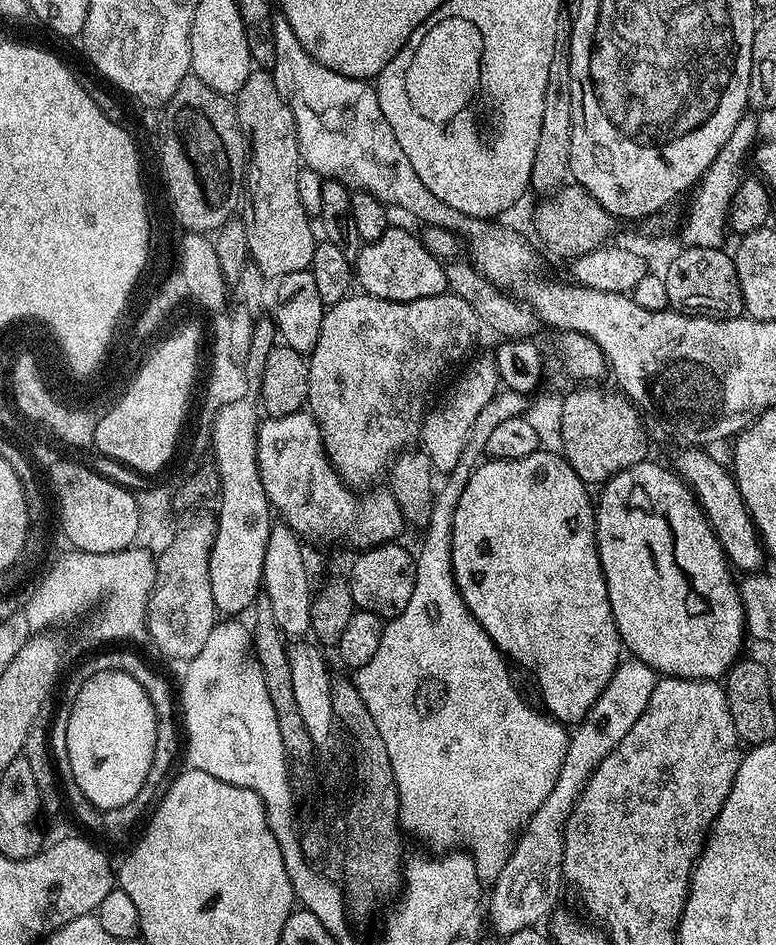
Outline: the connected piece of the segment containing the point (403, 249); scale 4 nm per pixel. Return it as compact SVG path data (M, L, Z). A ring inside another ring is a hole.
M389 226L382 238L369 240L361 247L354 261L354 280L367 295L398 302L443 296L449 291L442 260L426 250L416 232L396 226Z

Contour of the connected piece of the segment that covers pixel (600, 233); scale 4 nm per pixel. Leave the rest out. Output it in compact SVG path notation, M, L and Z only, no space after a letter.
M575 182L565 183L544 200L536 208L532 220L536 223L536 232L544 239L544 244L552 252L560 256L575 258L590 254L595 248L609 243L608 235L612 232L614 217L604 209L585 188Z

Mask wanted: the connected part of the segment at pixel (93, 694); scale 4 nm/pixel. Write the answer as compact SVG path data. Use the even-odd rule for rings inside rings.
M115 668L114 670L99 672L90 677L90 679L76 691L75 696L71 697L71 702L72 709L70 710L70 718L66 722L66 754L70 758L70 770L72 771L73 780L77 782L79 789L82 790L82 793L85 794L86 798L88 798L94 806L103 810L125 806L134 799L139 790L141 790L143 783L147 780L147 774L150 772L150 764L154 762L156 715L154 714L154 706L151 705L150 698L147 697L143 686L141 686L133 676L125 672L120 672Z

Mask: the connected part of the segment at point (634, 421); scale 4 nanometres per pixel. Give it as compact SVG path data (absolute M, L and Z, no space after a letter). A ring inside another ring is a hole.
M576 388L563 397L562 402L562 455L569 466L589 486L603 485L622 470L649 459L648 432L644 429L641 409L619 391L603 392L600 388Z

